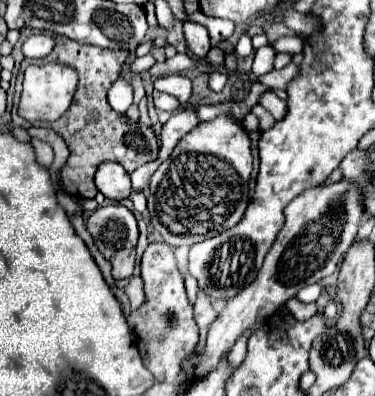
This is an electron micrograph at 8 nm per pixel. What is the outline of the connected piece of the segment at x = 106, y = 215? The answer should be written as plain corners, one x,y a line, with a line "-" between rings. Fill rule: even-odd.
111,203
107,207
99,207
97,211
93,211
93,215
87,219
87,231
91,233
95,247
111,263
113,279
131,277
133,263
135,263
135,245
137,245
137,235
139,235
135,215
125,205

